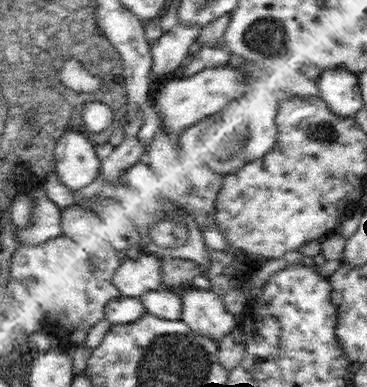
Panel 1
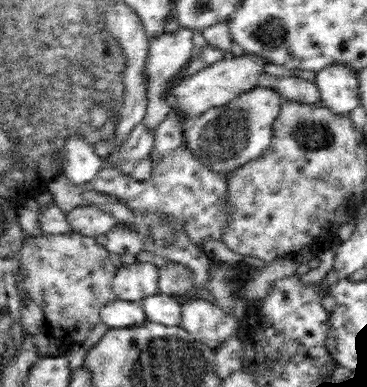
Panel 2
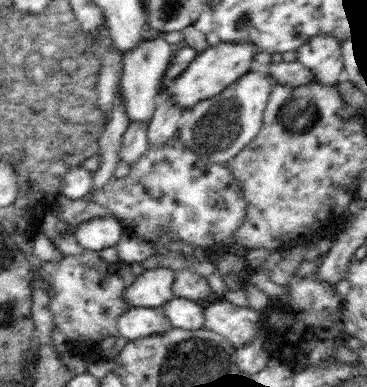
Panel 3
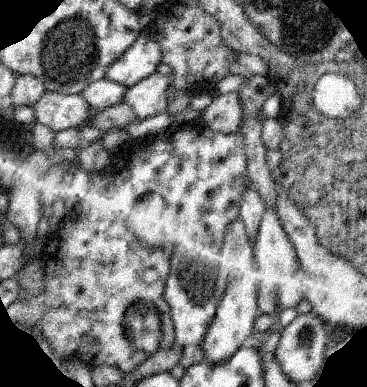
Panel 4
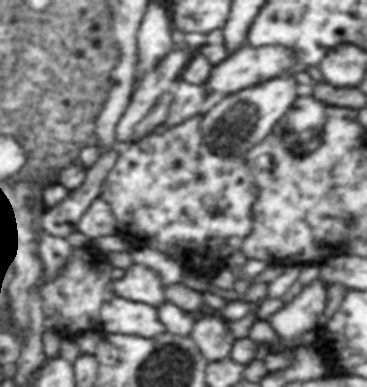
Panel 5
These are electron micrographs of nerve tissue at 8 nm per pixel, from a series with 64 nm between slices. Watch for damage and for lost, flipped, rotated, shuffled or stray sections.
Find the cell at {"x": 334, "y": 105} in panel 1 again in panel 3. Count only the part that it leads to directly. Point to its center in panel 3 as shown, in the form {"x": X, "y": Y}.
{"x": 322, "y": 57}

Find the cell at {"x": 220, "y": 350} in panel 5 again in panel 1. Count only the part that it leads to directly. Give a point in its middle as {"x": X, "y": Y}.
{"x": 203, "y": 312}

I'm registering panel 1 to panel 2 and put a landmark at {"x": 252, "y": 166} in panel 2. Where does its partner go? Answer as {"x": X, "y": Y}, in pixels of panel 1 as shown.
{"x": 256, "y": 163}

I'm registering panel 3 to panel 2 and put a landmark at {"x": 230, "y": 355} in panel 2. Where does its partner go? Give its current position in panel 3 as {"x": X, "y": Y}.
{"x": 254, "y": 346}

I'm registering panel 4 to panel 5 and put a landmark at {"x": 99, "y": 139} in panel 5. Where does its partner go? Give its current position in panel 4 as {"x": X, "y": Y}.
{"x": 277, "y": 173}

